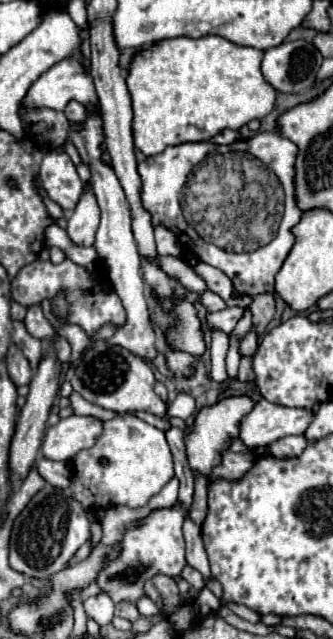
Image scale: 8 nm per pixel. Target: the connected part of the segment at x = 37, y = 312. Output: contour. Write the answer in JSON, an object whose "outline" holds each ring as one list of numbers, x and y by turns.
{"outline":[[30,305,30,307,28,307,24,325,26,325,26,329,28,329,30,335,34,335,34,337,38,337,38,339,42,339,42,341,54,337,54,327,52,327,50,321,44,317,42,305]]}

